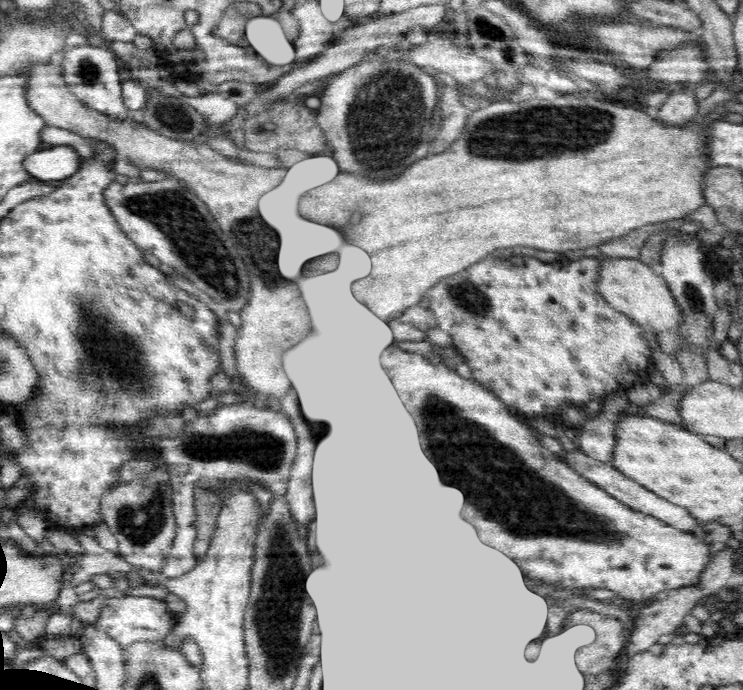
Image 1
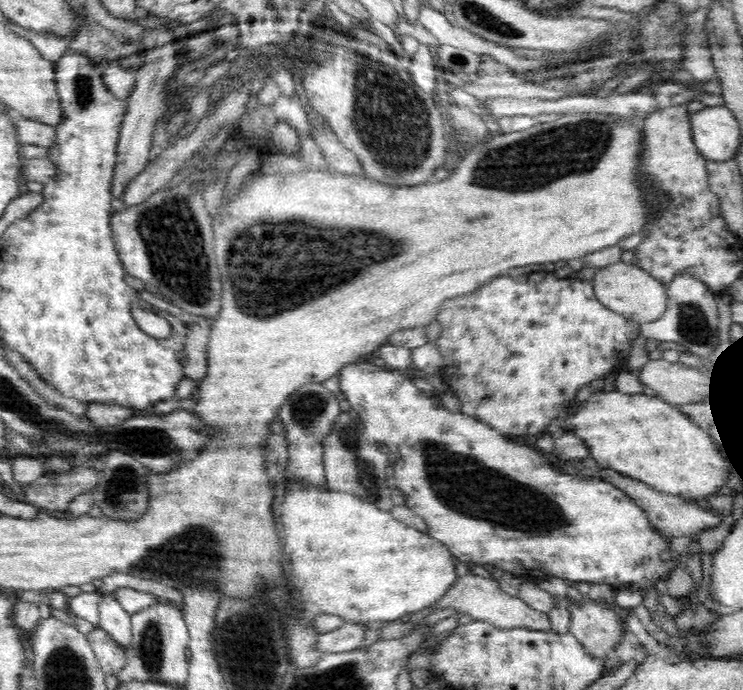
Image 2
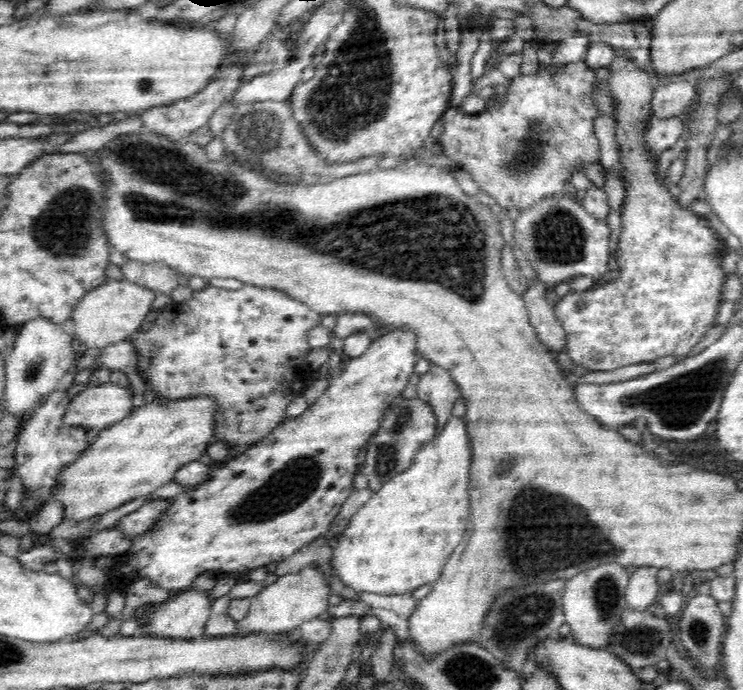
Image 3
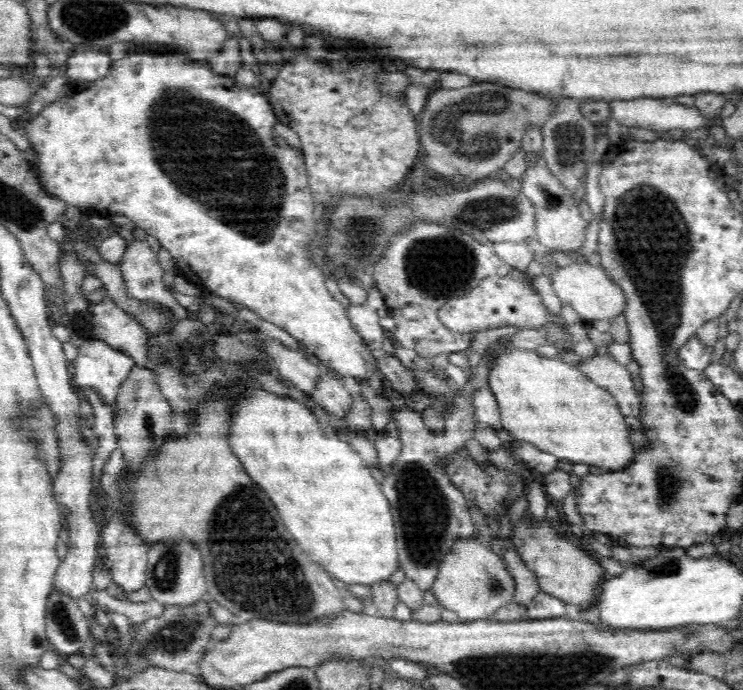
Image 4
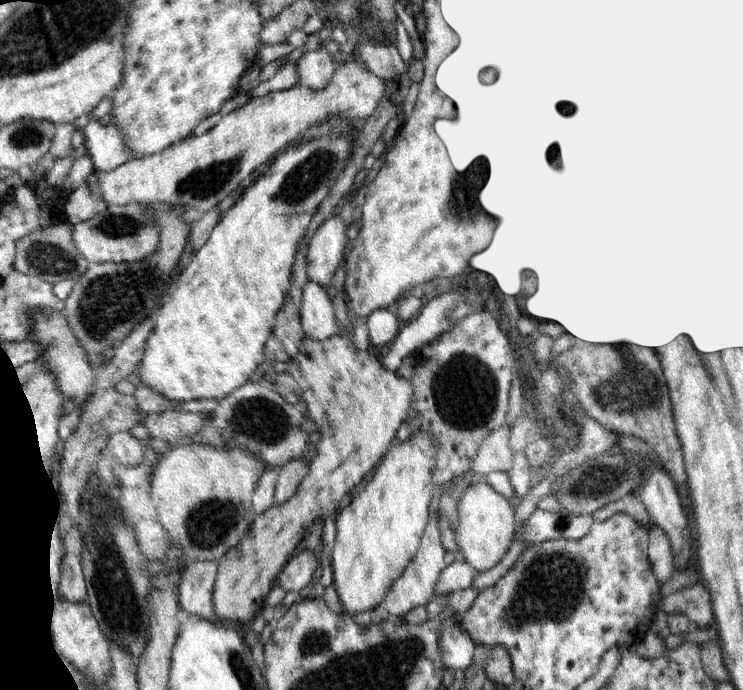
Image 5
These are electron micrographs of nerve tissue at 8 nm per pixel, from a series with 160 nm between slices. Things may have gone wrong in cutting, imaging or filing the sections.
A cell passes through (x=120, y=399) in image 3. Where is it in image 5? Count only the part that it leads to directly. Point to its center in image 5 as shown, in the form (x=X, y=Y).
(x=416, y=589)

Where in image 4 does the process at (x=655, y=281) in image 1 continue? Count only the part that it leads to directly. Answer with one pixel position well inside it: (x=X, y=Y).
(x=586, y=286)

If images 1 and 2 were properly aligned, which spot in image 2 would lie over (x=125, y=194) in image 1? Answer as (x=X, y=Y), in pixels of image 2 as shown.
(x=117, y=205)

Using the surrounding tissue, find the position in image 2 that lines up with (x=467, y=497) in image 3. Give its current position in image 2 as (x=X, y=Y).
(x=285, y=523)

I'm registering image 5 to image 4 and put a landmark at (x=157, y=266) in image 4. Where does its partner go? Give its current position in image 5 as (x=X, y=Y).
(x=396, y=113)

